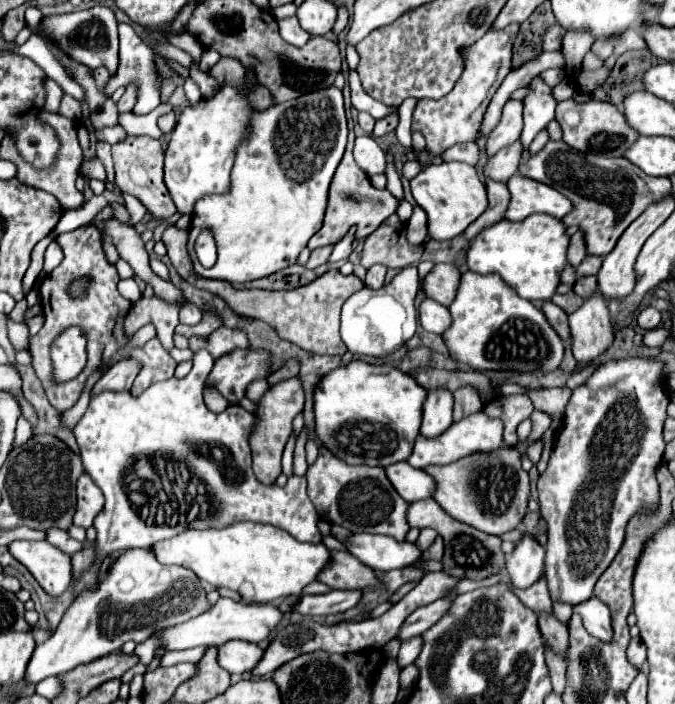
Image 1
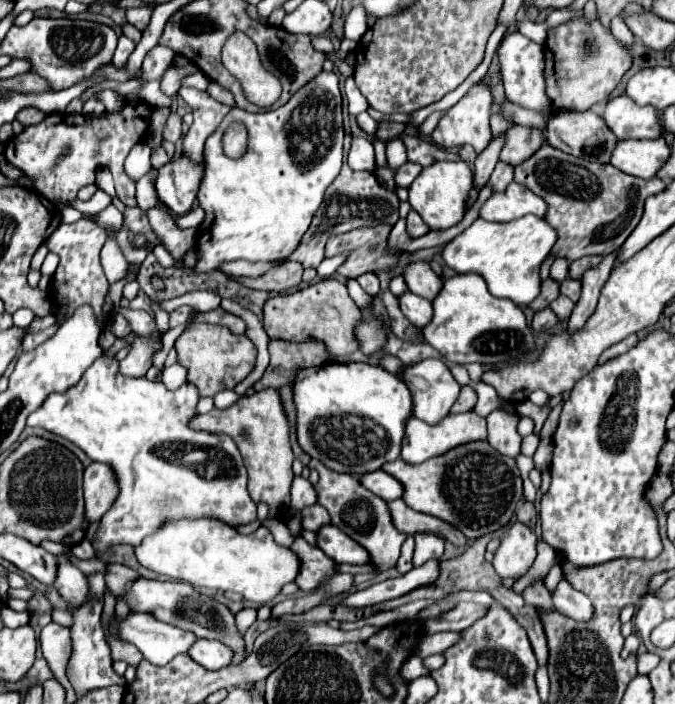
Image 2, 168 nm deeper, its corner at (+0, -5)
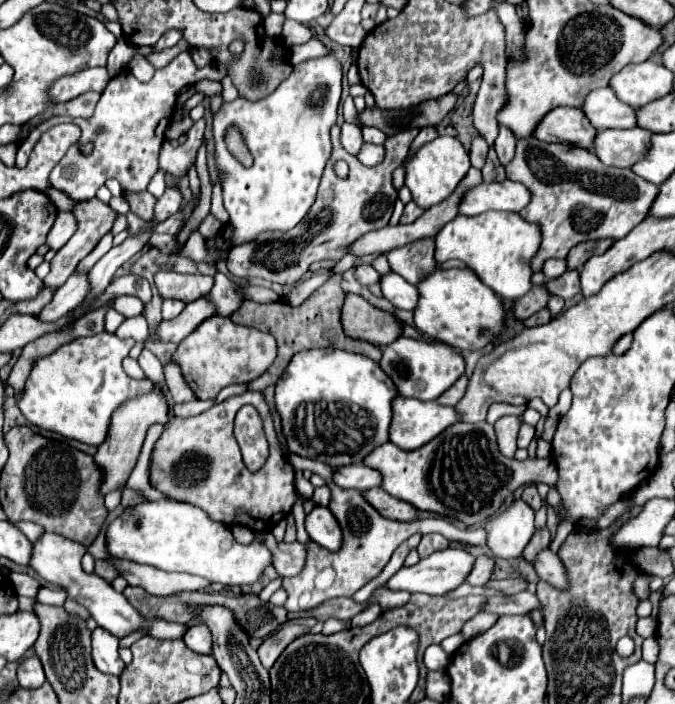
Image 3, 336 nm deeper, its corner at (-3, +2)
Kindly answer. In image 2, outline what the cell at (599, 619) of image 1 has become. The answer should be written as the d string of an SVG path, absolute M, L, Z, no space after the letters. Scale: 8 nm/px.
M565 579L559 581L559 585L551 593L551 597L553 597L553 607L559 613L563 613L575 621L589 621L593 615L593 605L591 605L589 597L585 597L583 593L573 589Z

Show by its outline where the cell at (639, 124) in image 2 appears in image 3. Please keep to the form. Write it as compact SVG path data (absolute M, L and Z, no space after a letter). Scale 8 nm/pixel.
M598 88L592 94L588 94L584 102L584 112L588 120L604 130L604 128L636 128L636 108L624 104L620 98L616 98L616 92L610 88Z

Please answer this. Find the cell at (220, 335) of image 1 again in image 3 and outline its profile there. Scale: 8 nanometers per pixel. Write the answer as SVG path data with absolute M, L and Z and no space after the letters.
M210 316L192 334L188 334L176 348L172 360L180 362L188 386L194 390L198 400L216 398L218 392L230 384L252 382L272 366L276 358L276 342L270 334L238 326L230 318Z

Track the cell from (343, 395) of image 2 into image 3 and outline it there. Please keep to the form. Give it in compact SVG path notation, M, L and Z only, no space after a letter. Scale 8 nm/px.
M344 350L300 352L290 360L284 378L280 378L276 384L276 408L282 416L282 432L290 450L330 466L360 464L376 446L382 446L390 440L388 430L392 422L392 402L396 396L396 384L374 360Z

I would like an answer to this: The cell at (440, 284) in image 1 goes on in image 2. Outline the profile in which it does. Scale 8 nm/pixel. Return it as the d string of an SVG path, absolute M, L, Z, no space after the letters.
M413 261L403 269L405 285L411 293L433 301L443 287L443 279L433 273L429 261Z

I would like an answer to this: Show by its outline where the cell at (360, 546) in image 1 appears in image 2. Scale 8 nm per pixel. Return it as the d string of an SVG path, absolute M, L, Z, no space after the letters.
M325 525L317 531L317 547L323 549L323 553L335 563L365 565L369 561L367 551L335 525Z

